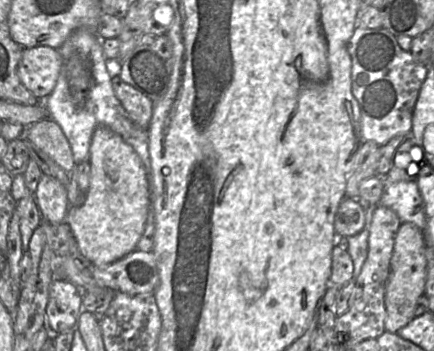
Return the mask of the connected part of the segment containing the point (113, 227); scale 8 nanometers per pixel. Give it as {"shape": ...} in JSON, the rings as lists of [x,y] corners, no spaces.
{"shape":[[[105,126],[95,129],[90,146],[90,183],[83,205],[68,208],[70,225],[81,253],[95,266],[113,263],[133,252],[143,236],[151,205],[144,165],[123,138]]]}

